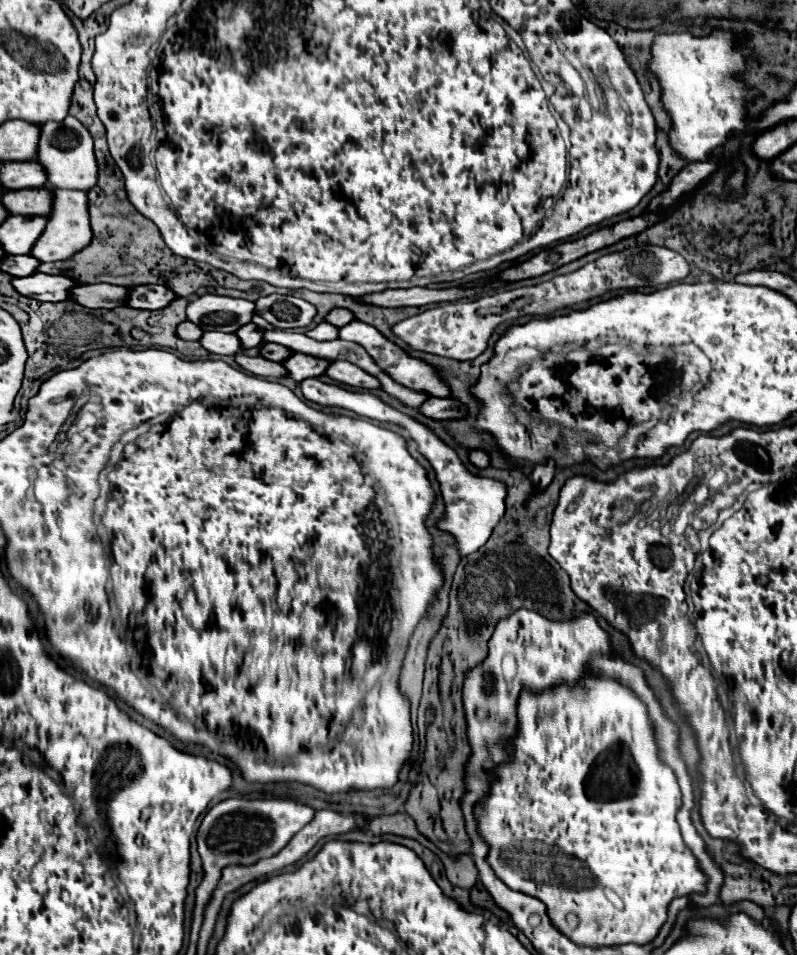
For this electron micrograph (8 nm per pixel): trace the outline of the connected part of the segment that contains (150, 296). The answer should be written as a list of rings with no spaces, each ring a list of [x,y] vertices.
[[[138,285],[128,295],[128,305],[136,309],[164,309],[176,299],[176,293],[166,285]]]

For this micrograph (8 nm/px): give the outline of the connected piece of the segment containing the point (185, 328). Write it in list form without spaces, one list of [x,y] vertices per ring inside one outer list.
[[[184,321],[178,325],[178,337],[182,337],[182,339],[192,341],[192,339],[200,339],[202,335],[204,335],[204,331],[198,325],[192,325],[190,321]]]

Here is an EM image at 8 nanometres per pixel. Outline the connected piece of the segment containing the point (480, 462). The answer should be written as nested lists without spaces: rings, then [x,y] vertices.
[[[472,449],[470,451],[470,461],[476,465],[476,467],[488,467],[490,465],[490,455],[484,451],[484,449]]]

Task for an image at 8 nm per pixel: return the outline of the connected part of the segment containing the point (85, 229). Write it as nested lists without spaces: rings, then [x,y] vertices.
[[[54,189],[54,207],[50,213],[50,221],[36,241],[32,249],[32,257],[46,261],[64,261],[76,255],[80,249],[88,247],[92,241],[92,227],[90,227],[90,213],[88,213],[88,193],[84,191],[66,191]]]

